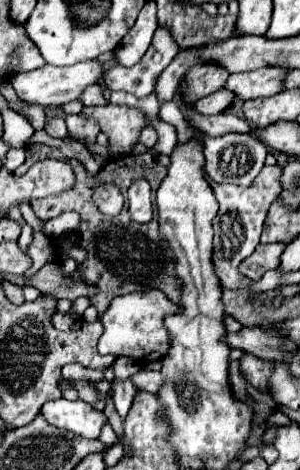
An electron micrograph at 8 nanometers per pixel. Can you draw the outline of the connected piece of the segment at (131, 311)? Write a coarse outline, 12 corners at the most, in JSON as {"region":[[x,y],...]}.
{"region":[[161,289],[115,297],[99,315],[99,353],[137,363],[167,353]]}

